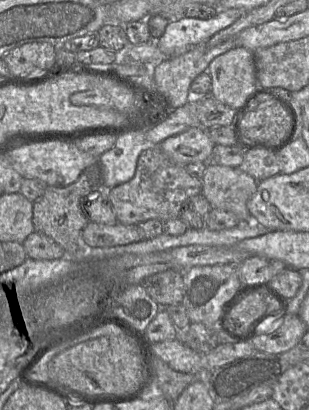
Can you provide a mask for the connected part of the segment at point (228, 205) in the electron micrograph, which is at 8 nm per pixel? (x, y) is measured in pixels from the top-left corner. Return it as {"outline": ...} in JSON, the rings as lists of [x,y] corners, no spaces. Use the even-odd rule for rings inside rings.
{"outline":[[[207,163],[201,179],[202,194],[211,208],[233,212],[239,220],[250,220],[247,202],[256,192],[258,181],[238,167]]]}

